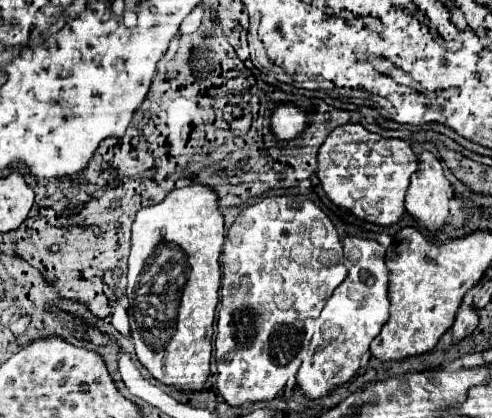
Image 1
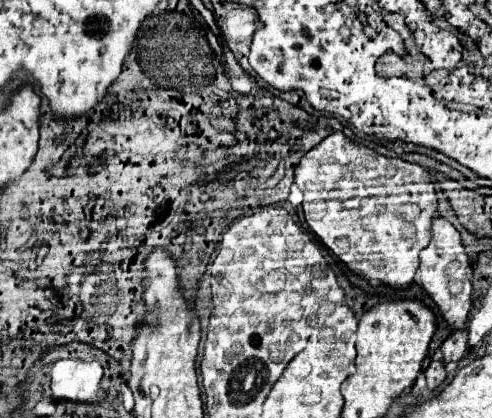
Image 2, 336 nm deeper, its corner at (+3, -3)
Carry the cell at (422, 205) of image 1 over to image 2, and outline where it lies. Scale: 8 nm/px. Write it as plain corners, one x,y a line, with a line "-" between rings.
442,216
432,218
432,238
430,244
420,252
420,280
416,280
430,298
438,304
442,316
450,322
454,330
466,328
466,316
472,306
472,284
466,276
466,268
470,266
470,258
460,242
460,232

